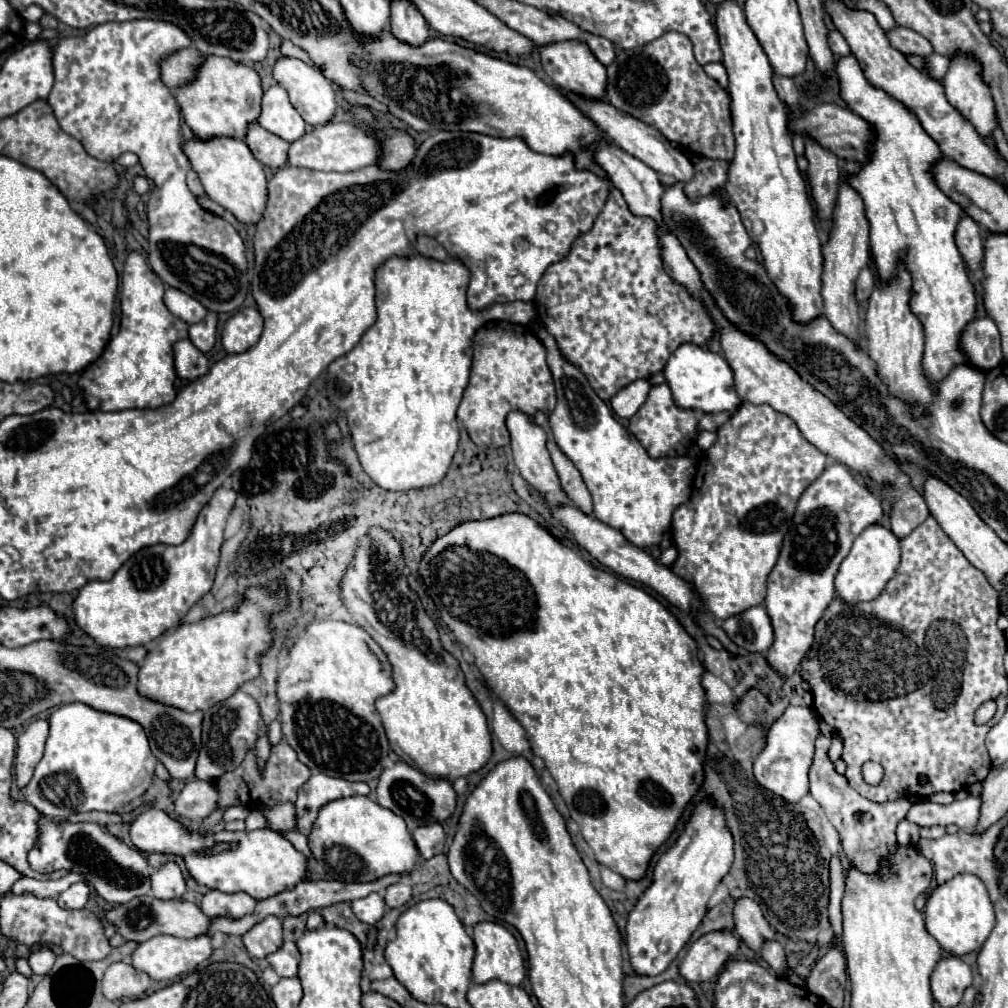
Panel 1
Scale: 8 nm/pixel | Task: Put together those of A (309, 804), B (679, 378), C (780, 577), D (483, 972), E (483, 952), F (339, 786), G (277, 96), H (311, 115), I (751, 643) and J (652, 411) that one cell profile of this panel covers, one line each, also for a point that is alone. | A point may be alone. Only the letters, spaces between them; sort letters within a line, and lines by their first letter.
A F
B
C
D E
G
H
I
J

